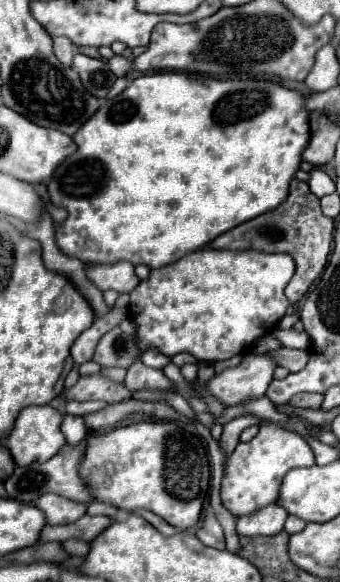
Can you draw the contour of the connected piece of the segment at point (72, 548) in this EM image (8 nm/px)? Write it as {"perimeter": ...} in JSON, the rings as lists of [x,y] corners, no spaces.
{"perimeter":[[[70,540],[70,542],[64,542],[62,544],[64,552],[68,552],[70,556],[86,556],[88,554],[88,544],[86,542],[80,542],[80,540]]]}

